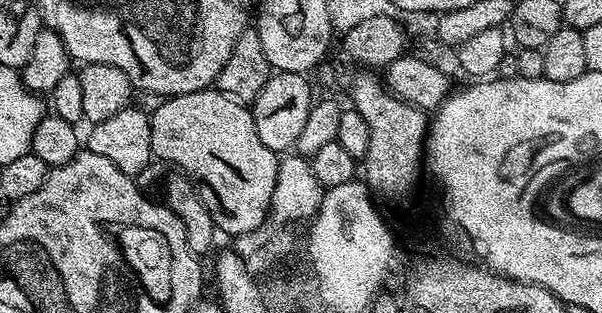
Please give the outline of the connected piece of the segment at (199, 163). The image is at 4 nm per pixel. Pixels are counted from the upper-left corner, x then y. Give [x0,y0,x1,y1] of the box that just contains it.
[149,88,279,235]

